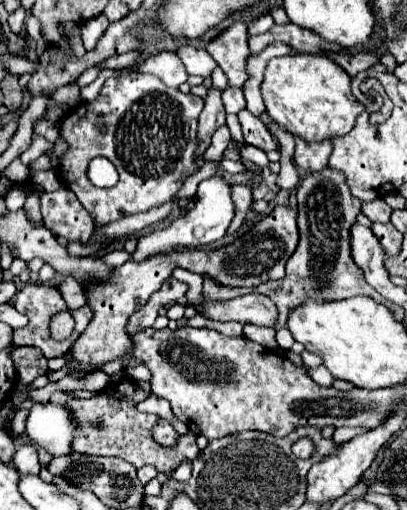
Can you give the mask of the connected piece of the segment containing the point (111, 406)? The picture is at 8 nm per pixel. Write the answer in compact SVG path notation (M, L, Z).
M125 377L121 383L111 383L107 387L111 391L109 395L97 395L95 399L73 399L63 391L57 391L51 395L51 401L55 405L69 407L71 421L75 425L73 433L73 451L87 453L87 455L105 455L105 457L119 457L127 463L131 463L135 469L141 469L143 465L153 465L161 473L171 473L177 469L183 461L193 461L199 455L199 447L195 443L195 435L183 435L173 449L165 449L159 443L153 443L151 429L153 423L157 423L155 415L139 413L137 403L147 399L147 393L129 377Z

